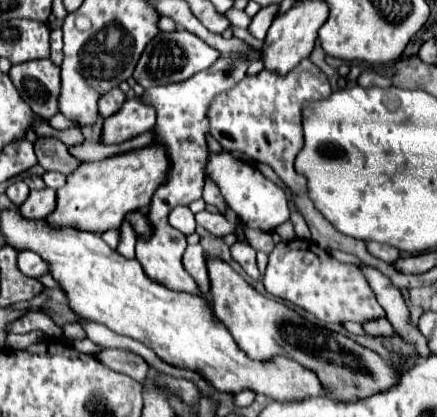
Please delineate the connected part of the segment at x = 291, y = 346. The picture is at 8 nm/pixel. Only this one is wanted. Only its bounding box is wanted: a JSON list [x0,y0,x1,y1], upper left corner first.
[207,256,397,400]

